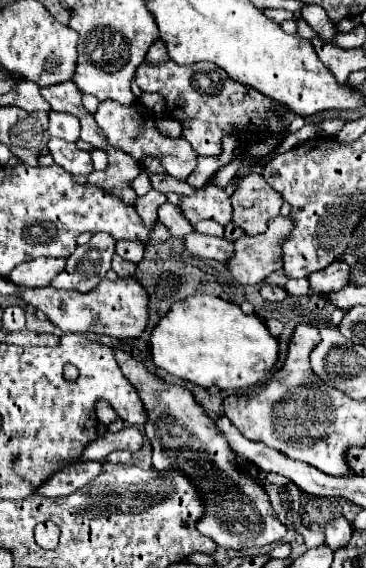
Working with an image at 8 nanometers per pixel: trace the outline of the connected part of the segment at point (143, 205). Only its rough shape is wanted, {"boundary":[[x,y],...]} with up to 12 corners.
{"boundary":[[150,191],[136,201],[136,211],[152,227],[164,193]]}

